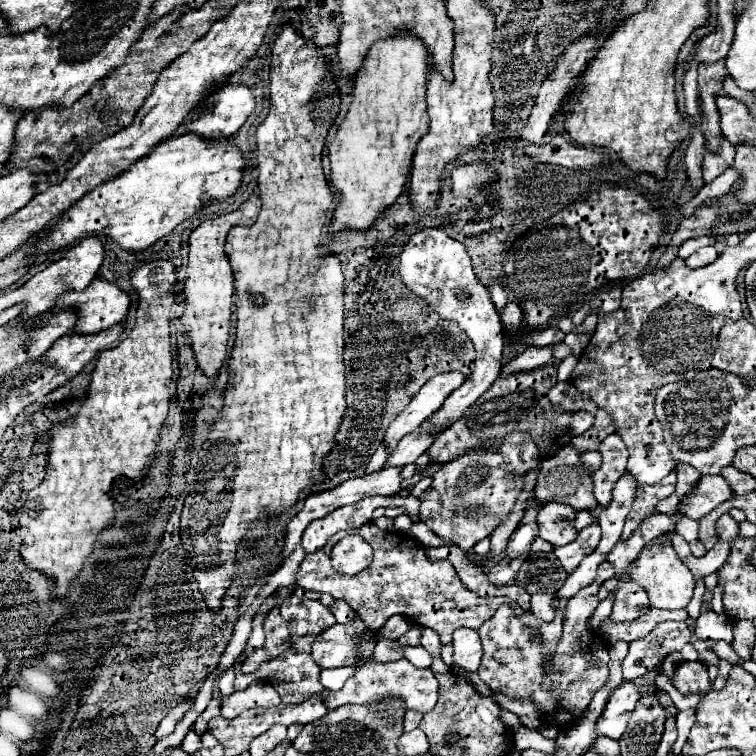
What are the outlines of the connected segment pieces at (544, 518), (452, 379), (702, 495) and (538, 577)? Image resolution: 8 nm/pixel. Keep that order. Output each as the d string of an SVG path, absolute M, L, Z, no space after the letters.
M560 503L544 505L538 513L540 537L554 547L572 543L578 535L578 531L574 529L574 515L576 511L568 505L560 505Z
M454 371L454 373L442 373L432 377L414 397L412 401L406 405L406 409L390 423L386 435L384 435L384 445L386 451L392 453L398 445L398 441L412 433L422 421L428 419L428 415L432 415L436 409L442 407L442 403L446 401L446 397L460 387L460 383L464 383L464 375Z
M702 475L696 487L680 499L678 515L698 521L730 497L734 497L732 489L722 475Z
M532 553L528 561L520 567L516 575L516 585L524 587L530 595L540 591L554 595L562 587L566 577L568 573L564 571L564 567L560 567L560 561L554 555Z

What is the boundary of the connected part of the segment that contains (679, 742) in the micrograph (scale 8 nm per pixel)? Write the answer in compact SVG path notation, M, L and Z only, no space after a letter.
M686 709L686 711L680 711L678 717L676 717L676 727L678 727L678 739L674 743L674 749L672 753L674 755L680 755L682 753L682 747L686 743L686 737L688 737L688 731L694 723L694 709Z

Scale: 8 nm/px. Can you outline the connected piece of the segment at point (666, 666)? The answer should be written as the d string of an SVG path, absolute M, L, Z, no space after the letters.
M672 653L672 655L668 655L668 657L664 659L664 663L660 665L660 669L668 675L668 679L672 679L672 675L674 675L676 667L678 667L682 661L684 661L684 659L682 659L682 655L680 655L680 653Z

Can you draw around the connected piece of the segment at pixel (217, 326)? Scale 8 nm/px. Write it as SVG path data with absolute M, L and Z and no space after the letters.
M254 193L250 199L242 205L242 209L220 215L220 219L208 219L202 221L190 235L190 261L186 267L186 281L184 281L184 301L186 311L182 315L182 325L186 331L186 343L192 347L194 359L200 367L200 371L208 377L216 377L228 351L228 339L230 339L230 325L232 325L232 269L228 263L228 257L224 253L226 235L234 225L252 227L256 223L260 213L260 197Z

